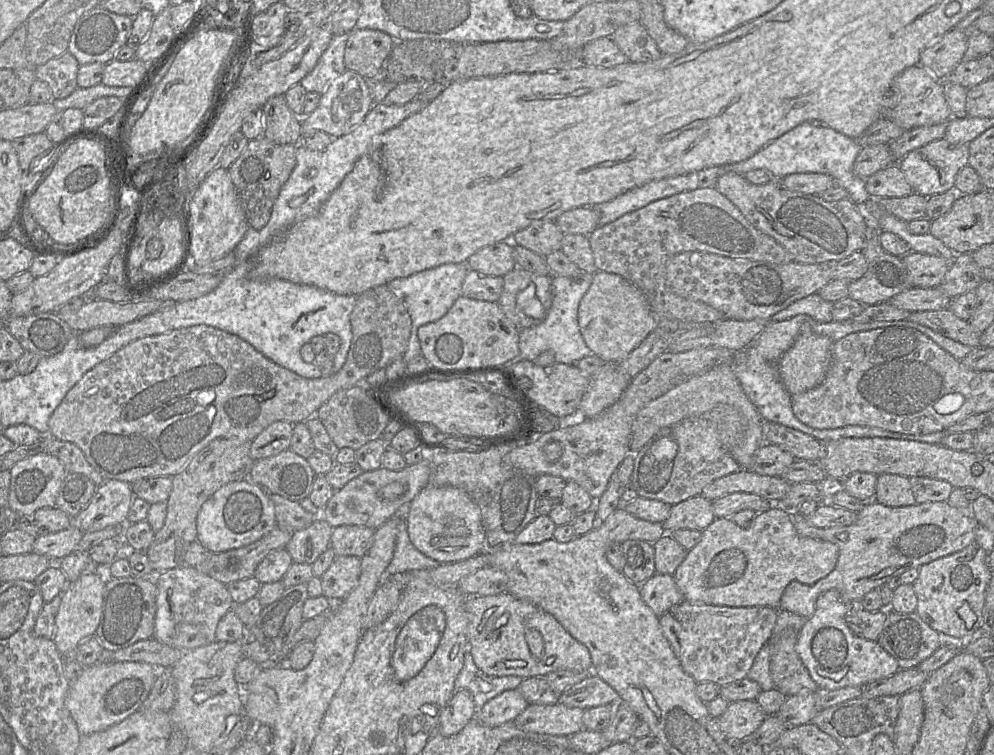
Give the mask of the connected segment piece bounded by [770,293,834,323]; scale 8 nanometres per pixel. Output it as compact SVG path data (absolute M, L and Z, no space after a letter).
M815 293L792 303L774 315L770 321L781 322L797 315L807 315L817 322L830 323L833 321L833 305L834 302L826 301L818 293Z

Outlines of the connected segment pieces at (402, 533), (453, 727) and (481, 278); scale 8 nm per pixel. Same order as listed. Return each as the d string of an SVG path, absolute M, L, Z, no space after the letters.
M405 518L397 526L396 545L392 560L386 569L387 576L397 575L412 570L431 569L441 565L420 552L410 541Z
M456 690L442 710L437 733L452 736L475 718L478 708L468 690Z
M469 269L462 285L461 295L467 298L498 302L503 290L503 277L485 276Z

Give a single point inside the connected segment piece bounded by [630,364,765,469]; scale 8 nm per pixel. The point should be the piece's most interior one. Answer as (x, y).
(719, 385)

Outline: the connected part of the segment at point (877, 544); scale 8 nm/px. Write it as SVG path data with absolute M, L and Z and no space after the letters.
M872 500L865 503L857 513L857 520L848 526L818 528L796 511L793 521L799 535L829 541L839 549L836 566L826 577L811 585L792 581L781 596L778 610L796 613L805 619L813 615L818 596L830 589L837 590L846 604L859 604L865 594L887 584L893 577L958 552L978 536L978 525L971 510L961 511L947 501L887 507Z

